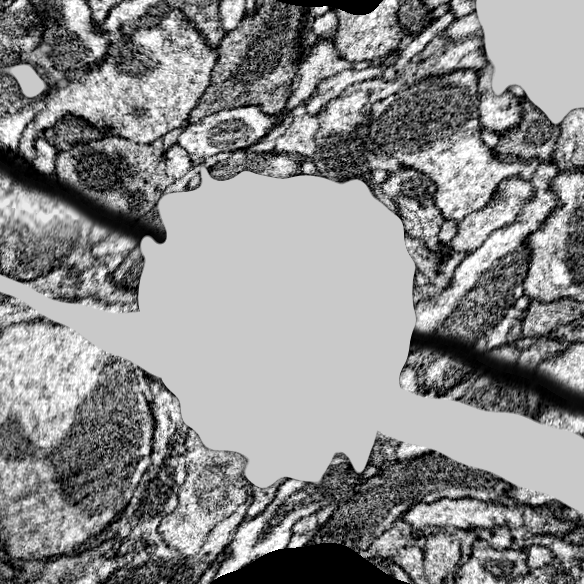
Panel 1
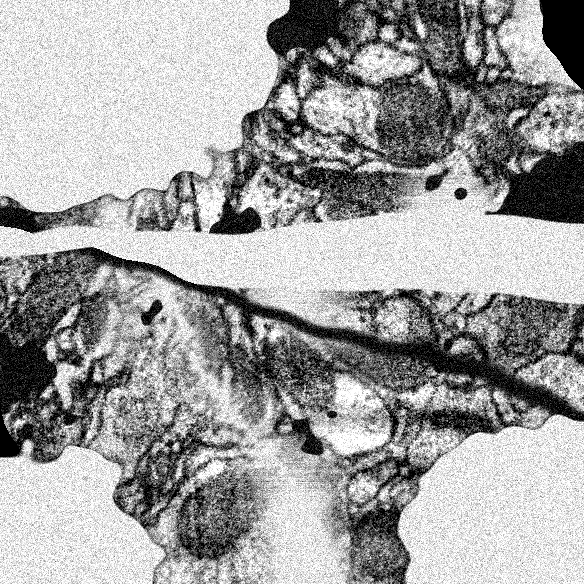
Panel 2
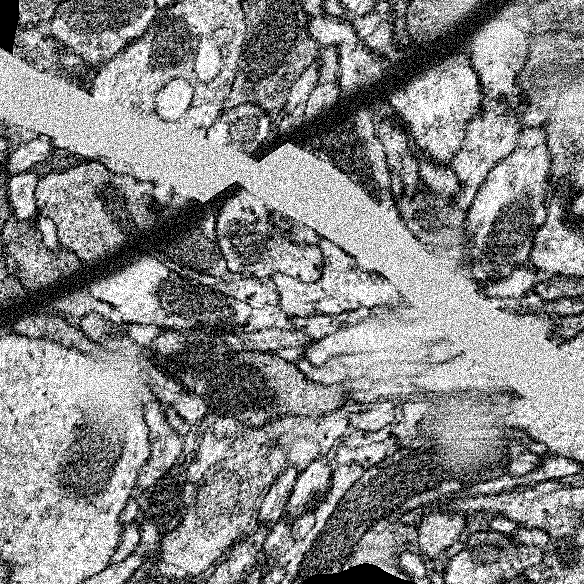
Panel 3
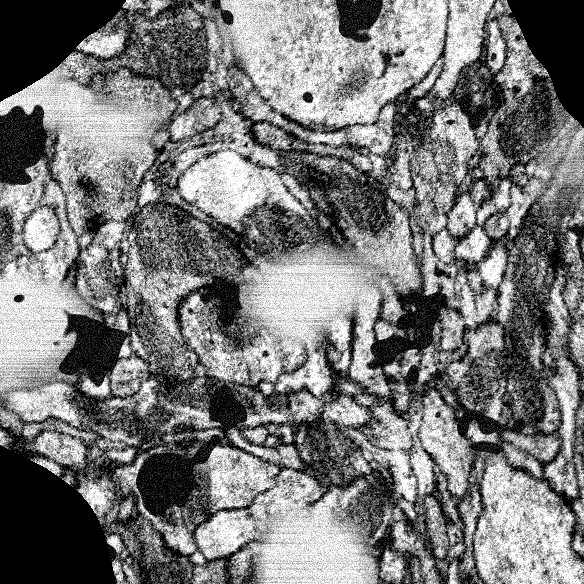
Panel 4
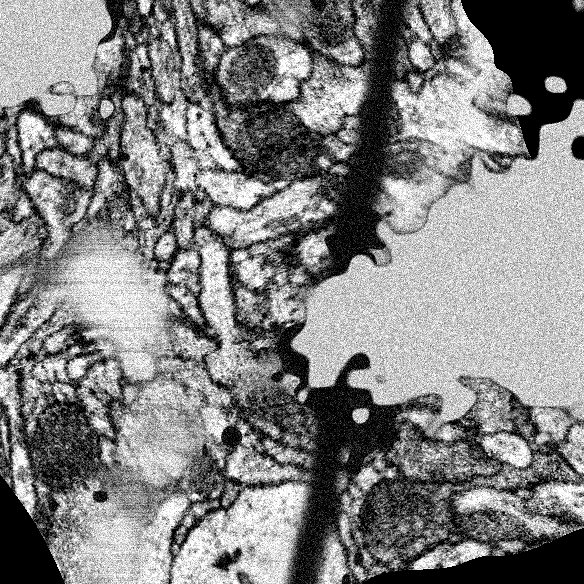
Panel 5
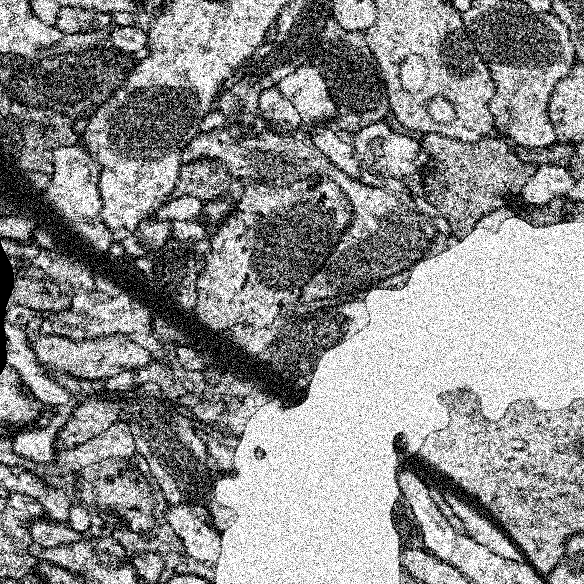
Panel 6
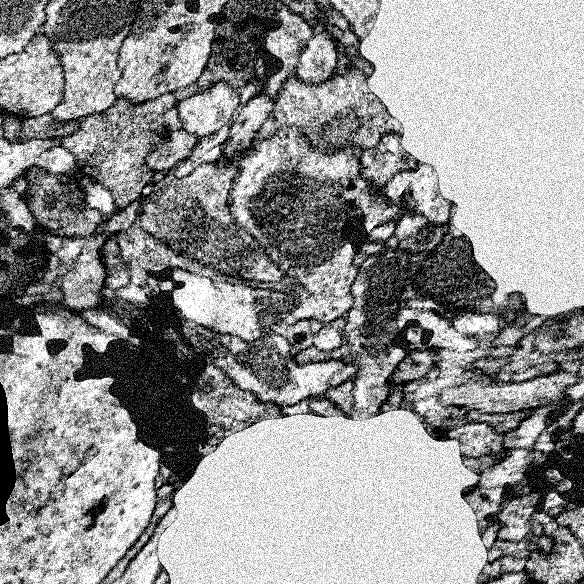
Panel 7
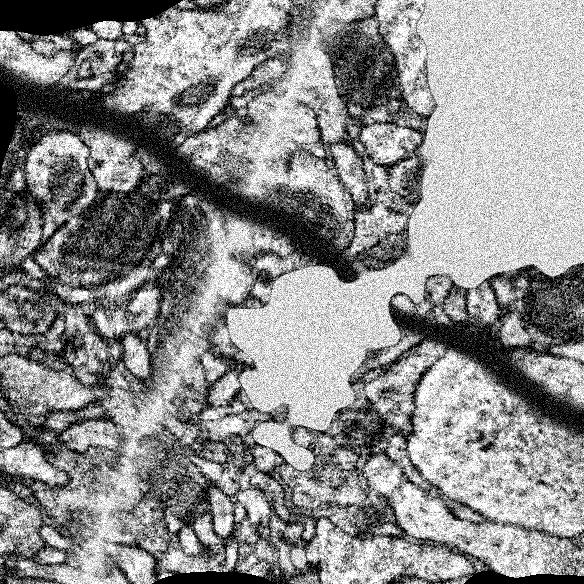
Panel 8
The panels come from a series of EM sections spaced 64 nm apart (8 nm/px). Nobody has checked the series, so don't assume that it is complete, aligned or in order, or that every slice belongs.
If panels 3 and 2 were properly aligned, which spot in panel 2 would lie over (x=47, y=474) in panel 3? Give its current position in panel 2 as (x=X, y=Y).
(x=217, y=553)

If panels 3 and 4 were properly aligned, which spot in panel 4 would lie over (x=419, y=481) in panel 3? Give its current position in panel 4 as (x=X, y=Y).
(x=536, y=340)

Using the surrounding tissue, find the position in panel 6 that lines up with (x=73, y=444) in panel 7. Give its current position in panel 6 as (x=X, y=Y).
(x=514, y=460)

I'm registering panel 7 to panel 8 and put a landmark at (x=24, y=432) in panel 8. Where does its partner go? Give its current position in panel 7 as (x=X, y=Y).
(x=536, y=436)

